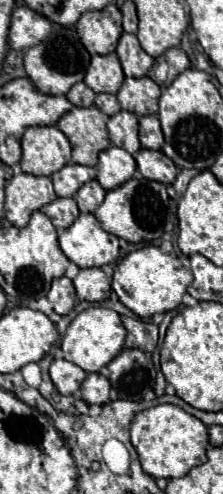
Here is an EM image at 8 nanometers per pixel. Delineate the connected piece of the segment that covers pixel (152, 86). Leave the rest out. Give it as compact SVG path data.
M150 77L126 79L118 91L118 101L122 109L134 113L136 117L158 113L160 87Z

